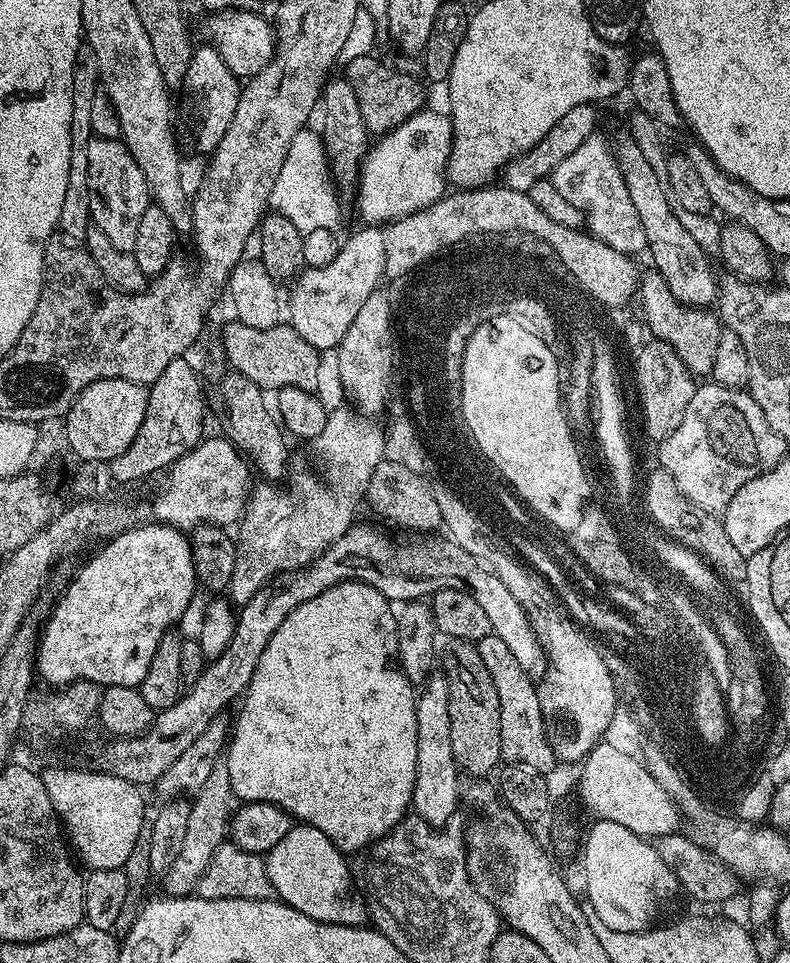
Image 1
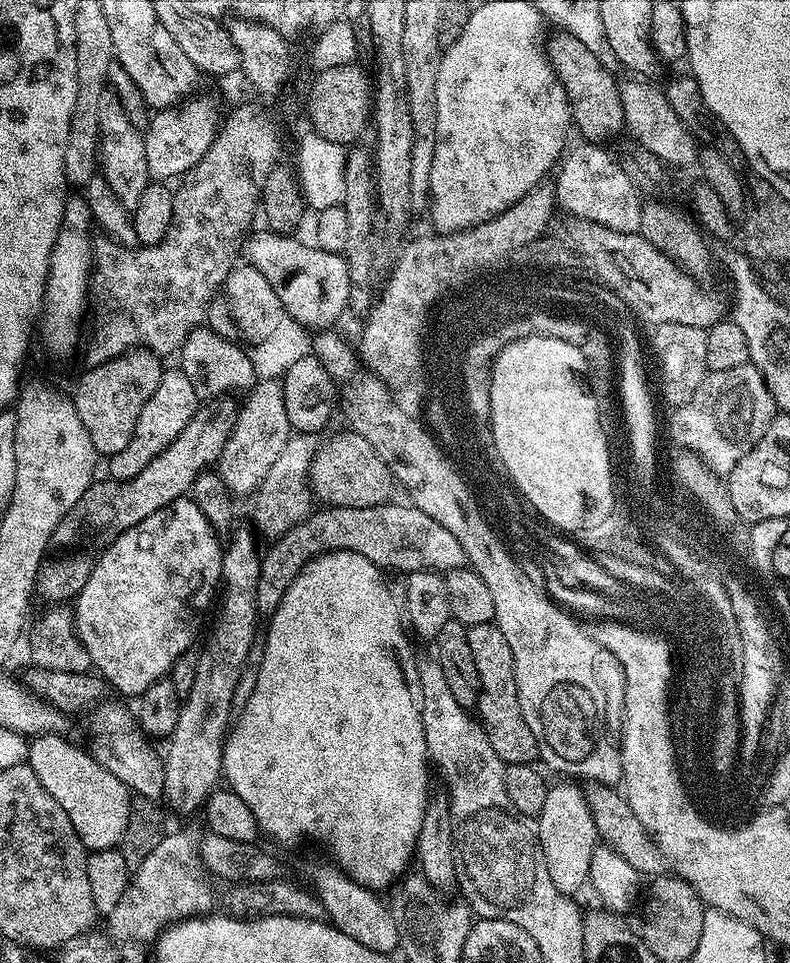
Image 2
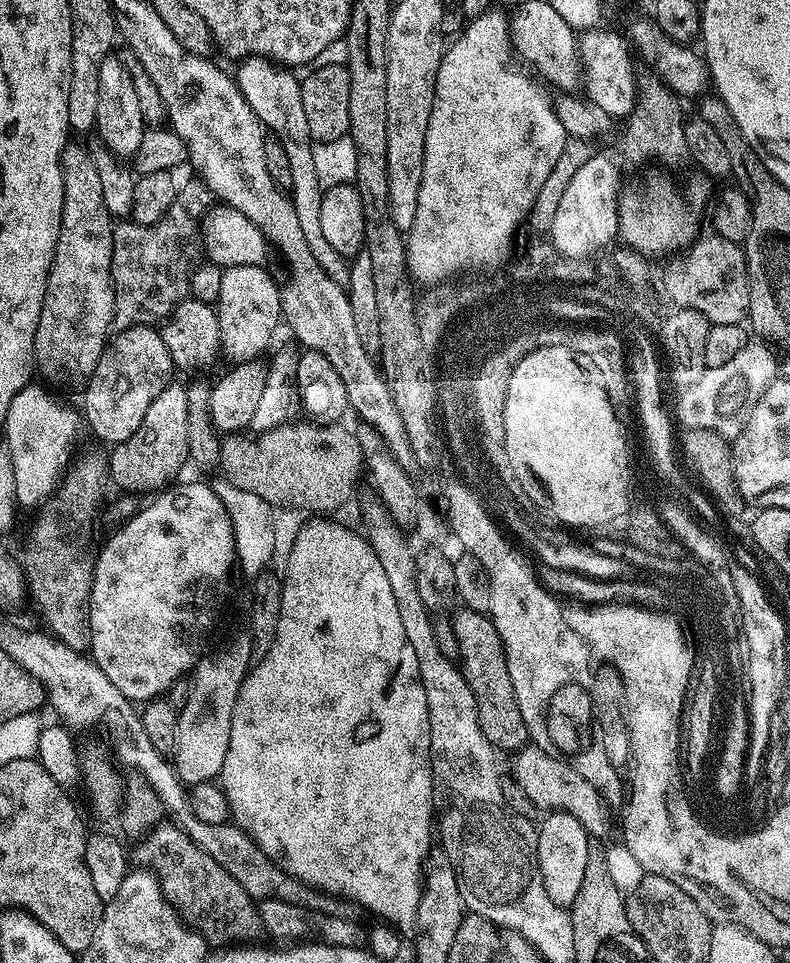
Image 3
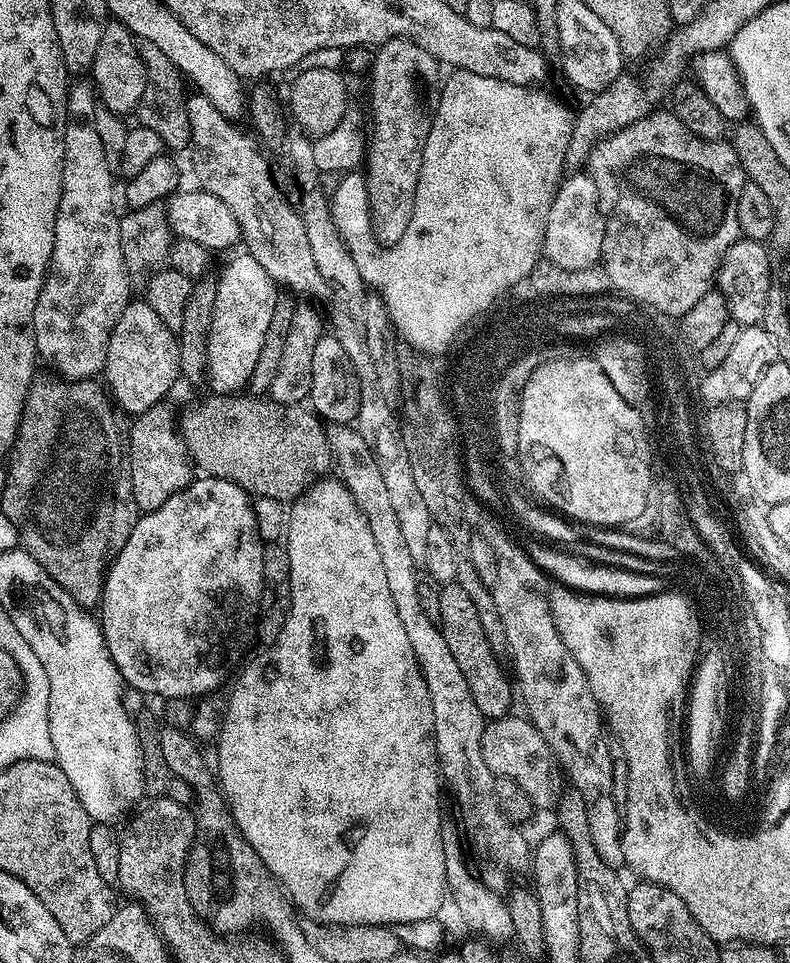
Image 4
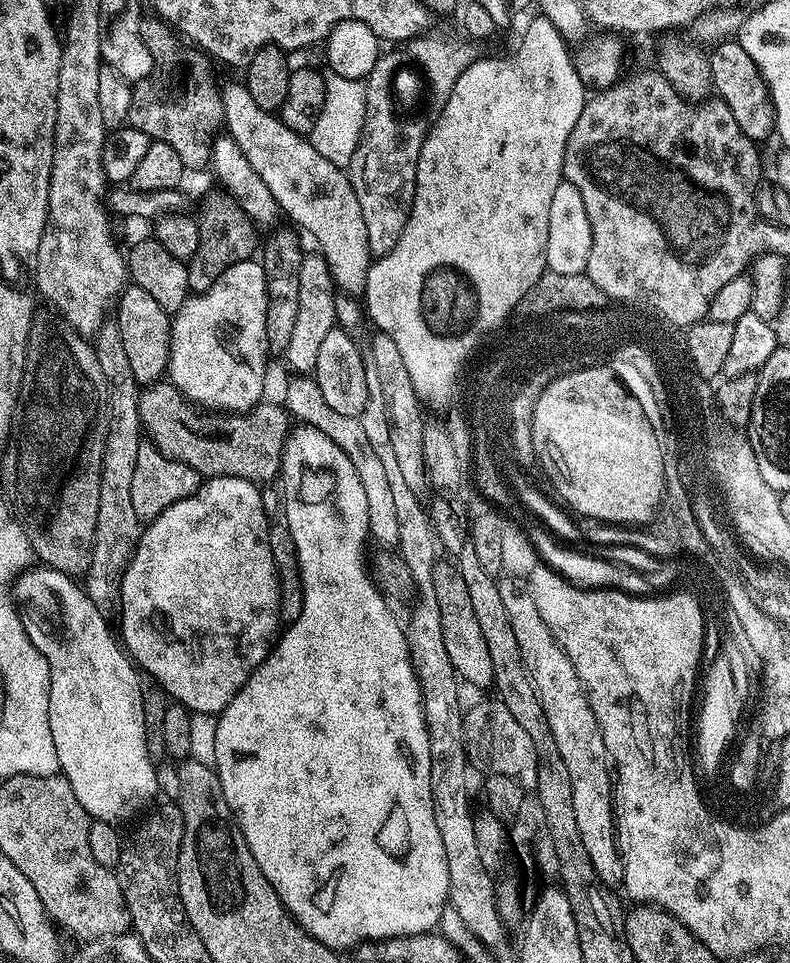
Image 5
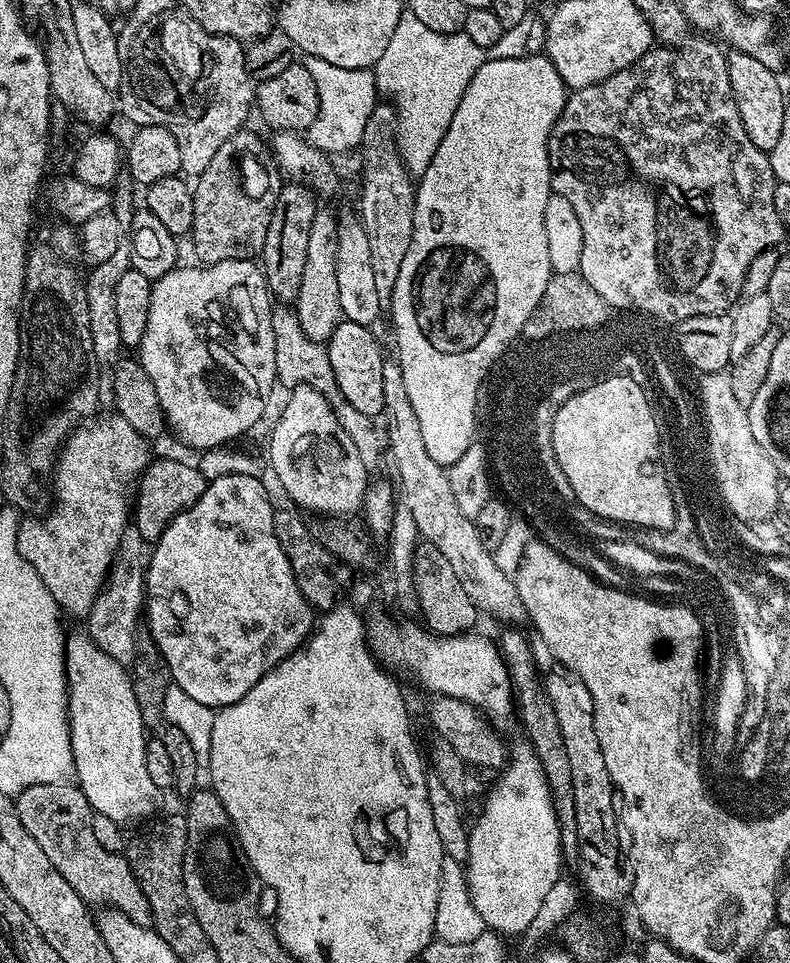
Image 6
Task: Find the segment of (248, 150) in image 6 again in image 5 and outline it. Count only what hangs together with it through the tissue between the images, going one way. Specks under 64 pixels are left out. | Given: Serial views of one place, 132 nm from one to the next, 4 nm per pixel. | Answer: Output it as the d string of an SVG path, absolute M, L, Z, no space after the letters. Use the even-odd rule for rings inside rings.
M217 191L210 193L200 208L198 250L196 255L187 261L188 287L193 293L205 292L230 266L243 260L251 260L258 252L255 232L257 229L253 221L248 219L247 214L238 207L228 192Z

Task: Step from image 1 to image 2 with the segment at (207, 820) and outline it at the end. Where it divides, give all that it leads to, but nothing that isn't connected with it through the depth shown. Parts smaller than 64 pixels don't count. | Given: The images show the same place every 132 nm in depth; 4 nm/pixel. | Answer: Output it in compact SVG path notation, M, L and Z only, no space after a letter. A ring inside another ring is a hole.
M165 835L146 860L134 869L126 894L106 917L107 935L117 942L148 942L172 924L190 920L193 916L207 916L212 908L210 873L200 857L197 837Z

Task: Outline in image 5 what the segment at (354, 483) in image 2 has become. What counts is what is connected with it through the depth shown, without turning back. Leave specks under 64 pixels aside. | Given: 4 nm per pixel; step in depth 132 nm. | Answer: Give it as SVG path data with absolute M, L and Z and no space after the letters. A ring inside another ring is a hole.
M164 378L157 380L155 384L143 385L137 398L141 429L159 452L190 466L204 478L233 476L253 482L275 481L280 470L280 456L284 452L284 442L290 431L290 416L279 403L276 404L261 402L243 414L209 414L185 398Z

